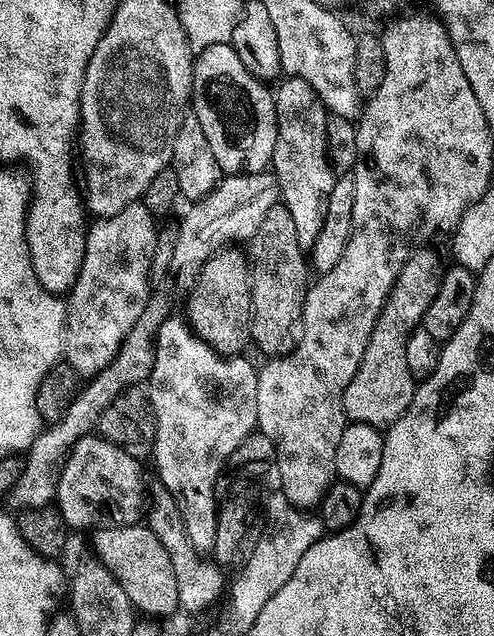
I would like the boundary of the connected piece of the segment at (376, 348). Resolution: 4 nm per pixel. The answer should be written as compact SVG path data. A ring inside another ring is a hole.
M416 250L408 257L408 261L402 266L378 318L374 322L374 330L370 330L370 342L366 342L366 350L362 354L362 362L350 378L350 386L344 388L344 415L349 421L358 424L369 424L381 430L387 429L410 406L410 402L416 393L417 377L410 374L410 366L406 366L406 342L410 334L416 328L421 327L426 306L434 302L434 294L438 294L440 280L444 277L445 265L440 264L440 256L436 252L424 252L428 250Z

